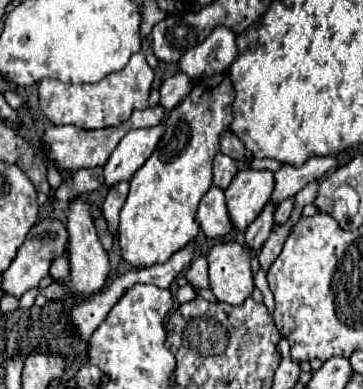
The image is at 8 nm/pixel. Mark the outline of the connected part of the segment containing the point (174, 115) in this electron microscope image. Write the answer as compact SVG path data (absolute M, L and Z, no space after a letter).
M217 74L213 78L205 78L195 84L191 94L165 118L167 132L163 134L161 142L157 144L155 152L147 158L147 162L133 174L129 182L129 194L127 200L121 208L121 222L117 230L119 246L121 246L121 256L127 264L135 268L147 268L153 264L163 264L187 246L197 234L199 234L199 224L197 224L197 204L201 196L211 188L213 176L211 176L211 164L215 154L219 152L219 134L225 132L233 120L231 116L231 104L235 98L233 84L229 80L229 74Z

